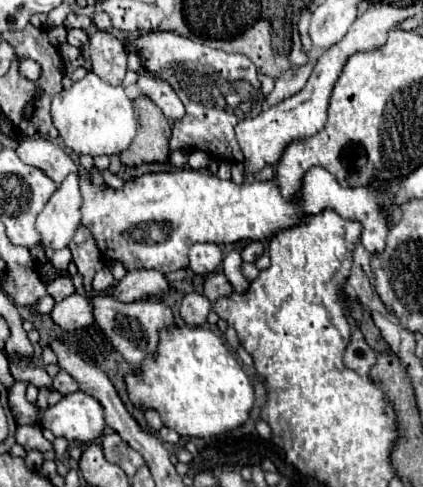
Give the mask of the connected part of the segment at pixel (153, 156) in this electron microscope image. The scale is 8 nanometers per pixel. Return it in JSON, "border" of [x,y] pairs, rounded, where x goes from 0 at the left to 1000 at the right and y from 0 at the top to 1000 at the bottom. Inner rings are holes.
{"border":[[[324,199],[314,207],[324,224],[329,265],[319,285],[310,290],[305,306],[281,314],[286,335],[314,343],[329,335],[362,335],[362,331],[395,331],[400,326],[400,281],[404,281],[404,253],[376,228],[376,220],[352,199]]]}

